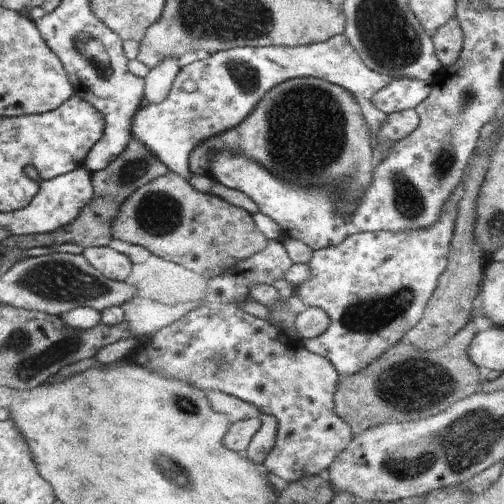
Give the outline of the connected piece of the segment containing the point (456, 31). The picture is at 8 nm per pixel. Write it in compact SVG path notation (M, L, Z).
M456 17L434 31L432 42L442 66L450 66L458 60L462 50L462 40L464 35L462 36L462 29Z

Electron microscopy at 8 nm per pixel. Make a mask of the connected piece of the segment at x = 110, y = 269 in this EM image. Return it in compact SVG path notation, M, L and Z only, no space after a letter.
M90 247L82 252L84 258L105 277L114 281L124 281L132 272L132 261L128 256L108 247Z

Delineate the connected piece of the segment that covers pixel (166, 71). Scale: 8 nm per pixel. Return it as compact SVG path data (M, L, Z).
M162 60L144 77L144 100L147 104L162 104L172 88L176 75L180 72L178 60Z

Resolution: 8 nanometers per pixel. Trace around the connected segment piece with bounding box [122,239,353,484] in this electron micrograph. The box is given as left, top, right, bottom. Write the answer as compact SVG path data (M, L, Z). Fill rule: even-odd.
M268 239L264 250L246 260L240 260L222 276L208 279L208 298L198 308L160 329L148 342L142 343L139 350L134 350L134 356L122 360L132 359L136 364L160 376L196 386L205 393L216 390L236 396L256 406L262 415L274 416L277 420L276 440L261 471L282 484L298 482L306 476L328 470L334 458L344 452L353 439L350 426L334 412L333 396L336 394L338 376L333 364L324 356L310 352L303 346L301 339L292 339L269 321L254 317L240 308L240 304L250 297L248 288L252 288L254 284L277 286L277 282L284 279L284 274L292 265L293 262L280 239Z

